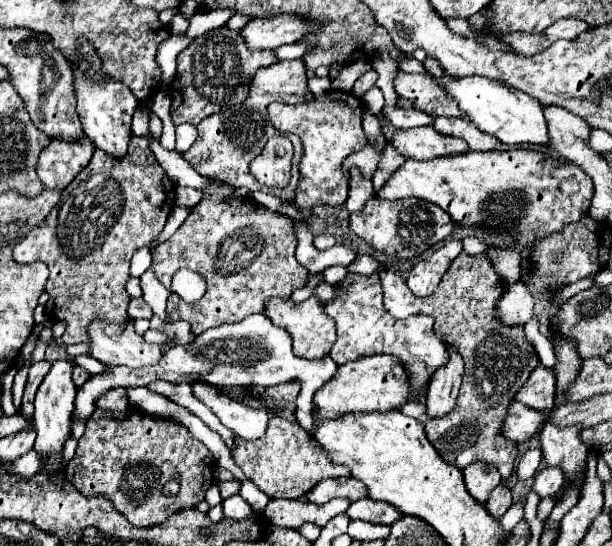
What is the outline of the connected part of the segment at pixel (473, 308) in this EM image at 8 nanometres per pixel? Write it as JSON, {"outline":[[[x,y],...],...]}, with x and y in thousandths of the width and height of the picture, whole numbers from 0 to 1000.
{"outline":[[[755,460],[735,482],[735,493],[703,544],[680,544],[650,500],[631,493],[605,467],[582,471],[569,496],[588,504],[621,504],[624,529],[631,529],[627,566],[641,581],[660,584],[676,573],[709,581],[709,606],[732,632],[745,636],[758,658],[758,694],[745,749],[729,764],[696,775],[699,808],[732,848],[745,852],[748,859],[758,859],[775,844],[807,848],[820,870],[820,881],[830,885],[846,837],[846,811],[820,797],[820,775],[833,738],[840,734],[840,723],[879,668],[879,650],[869,628],[863,628],[853,595],[833,599],[810,577],[810,555],[830,522],[820,518],[820,507],[804,489],[801,471],[794,463],[765,467]]]}

